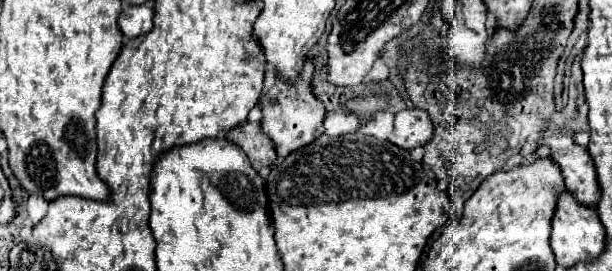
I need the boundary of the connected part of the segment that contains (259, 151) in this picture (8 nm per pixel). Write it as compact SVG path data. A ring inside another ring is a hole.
M245 122L245 124L229 130L227 140L237 144L249 156L255 170L261 170L263 166L271 166L277 158L273 140L261 132L259 124Z

